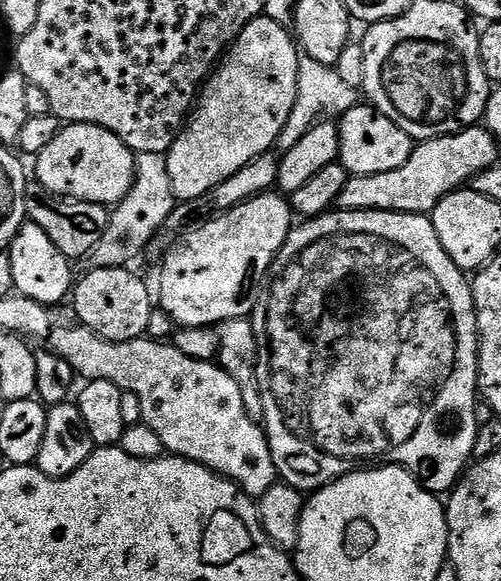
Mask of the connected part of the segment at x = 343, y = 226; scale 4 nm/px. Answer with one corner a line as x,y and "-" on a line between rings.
339,210
321,214
319,218
311,218
303,224
293,227
286,241
286,250
302,250
302,262
290,262
286,271
278,278
278,283
273,284
272,291
284,302
291,295
297,294
302,286
309,280
310,274
326,270
326,262
334,258
334,250
338,250
338,242
346,242
349,234
367,234
368,236
380,236
380,240
388,240
393,246
405,250
414,261
418,262
423,269
427,270
436,278
443,290
446,300
446,308
452,315
454,325
454,361
456,368
450,377
450,387
442,390
442,398
432,400
432,412
426,414
426,422
422,430
412,432
412,436
400,448
392,452
392,458
399,466
403,466
414,479
432,494
445,495
458,485
468,463
474,458
474,445
478,435
480,419
478,419
478,406
480,407
480,395
478,392
478,322
480,316
476,312
474,303
474,288
467,271
461,270
451,258
447,258
444,252
444,244
440,244
440,236
436,236
433,217
424,214
405,214
404,212
388,212
387,210

